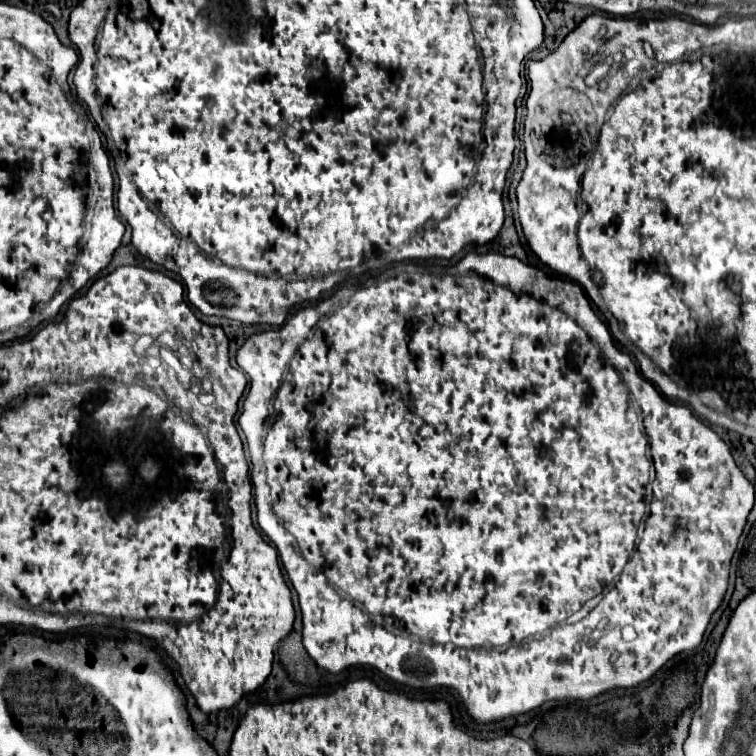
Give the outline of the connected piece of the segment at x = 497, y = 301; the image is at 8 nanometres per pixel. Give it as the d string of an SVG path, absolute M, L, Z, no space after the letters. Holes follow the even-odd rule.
M496 252L486 254L486 256L470 254L470 262L474 262L472 272L468 272L464 276L450 276L450 274L434 276L434 274L420 274L420 272L410 272L410 270L402 270L402 268L388 268L386 272L376 276L374 285L343 285L334 296L330 296L318 304L310 304L310 306L302 308L300 312L292 314L282 324L280 330L266 330L266 332L258 332L258 334L250 336L236 354L238 366L250 378L250 392L244 400L244 412L242 412L238 423L240 428L244 430L248 450L250 450L250 458L252 458L252 486L254 486L256 510L258 510L258 526L274 542L278 554L282 556L284 570L286 570L294 590L298 592L298 602L300 602L300 610L302 610L302 644L304 644L306 652L310 654L310 658L316 662L316 666L330 672L330 674L340 674L344 668L350 668L350 666L372 666L378 672L382 672L384 676L388 676L390 680L412 686L412 688L440 688L440 686L444 686L444 688L456 690L466 712L470 714L470 718L474 722L486 724L486 722L496 722L496 720L504 720L508 716L516 716L516 714L534 710L548 700L564 700L564 698L590 700L590 698L594 698L602 692L608 692L612 688L632 688L632 686L648 680L650 676L654 676L678 652L694 650L702 642L704 630L706 630L712 614L716 612L716 608L722 604L722 598L726 594L730 560L736 552L736 544L738 544L738 538L744 530L746 516L750 514L750 510L754 506L754 486L746 480L742 470L734 464L734 458L730 454L728 444L714 430L704 426L692 414L692 410L688 406L680 406L680 404L672 404L672 402L664 400L664 396L646 378L642 378L638 374L638 367L630 357L631 355L621 348L616 348L616 342L612 340L607 325L594 314L594 310L590 308L590 302L586 300L586 295L578 284L572 284L568 280L560 280L560 278L550 278L540 268L524 266L518 258L508 258L508 256L502 256ZM554 306L570 306L570 314L562 312ZM630 558L632 558L632 565L626 564Z

